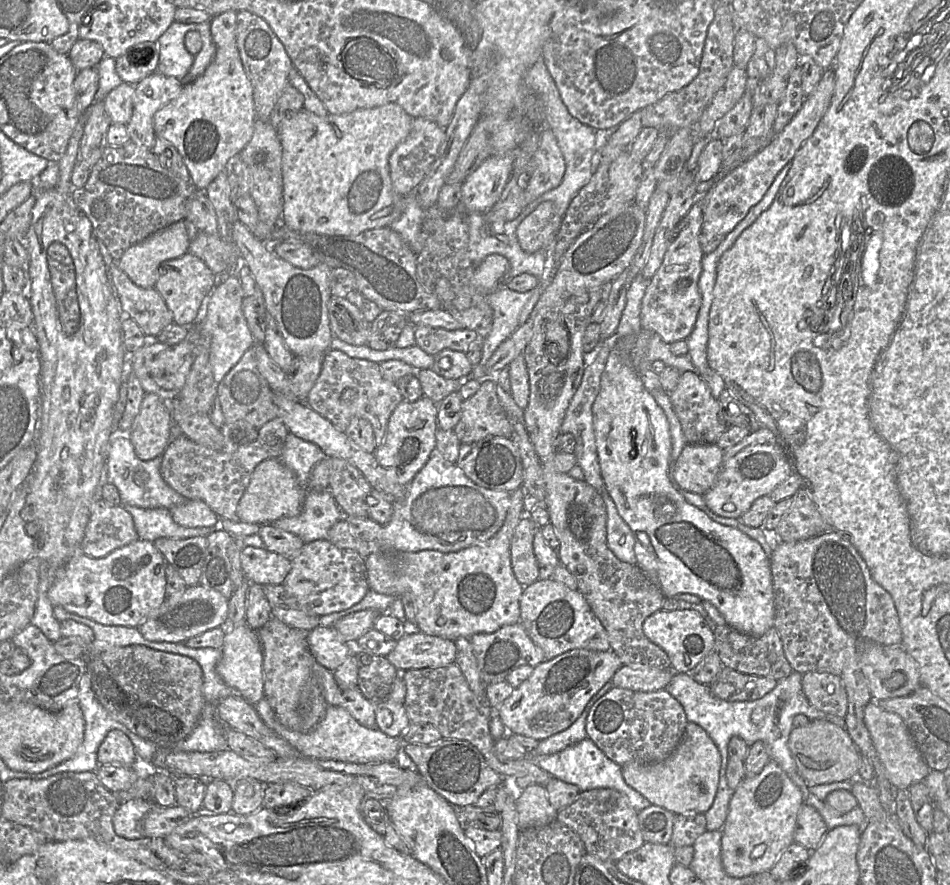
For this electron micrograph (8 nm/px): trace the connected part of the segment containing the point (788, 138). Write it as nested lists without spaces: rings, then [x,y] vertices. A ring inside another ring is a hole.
[[[832,67],[823,72],[814,91],[805,98],[801,108],[771,141],[751,158],[718,179],[701,200],[703,224],[699,236],[701,249],[709,254],[717,249],[726,235],[745,218],[749,210],[763,198],[776,176],[791,163],[797,151],[812,136],[825,116],[835,89]]]

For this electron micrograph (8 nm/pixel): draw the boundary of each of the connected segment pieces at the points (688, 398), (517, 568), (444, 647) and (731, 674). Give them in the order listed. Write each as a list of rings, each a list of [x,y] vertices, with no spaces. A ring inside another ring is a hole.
[[[697,371],[682,372],[677,386],[669,394],[687,444],[715,443],[728,425],[722,407]]]
[[[524,516],[517,524],[510,545],[511,567],[517,581],[524,587],[539,578],[539,567],[533,542],[537,525]]]
[[[420,631],[407,632],[386,655],[400,672],[410,669],[444,667],[455,663],[456,642]]]
[[[723,666],[715,680],[709,684],[712,694],[725,701],[754,701],[771,692],[777,680],[743,674]]]

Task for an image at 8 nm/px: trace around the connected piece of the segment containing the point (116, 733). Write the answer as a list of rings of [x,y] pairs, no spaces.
[[[120,730],[109,731],[98,748],[99,765],[131,767],[135,760],[135,748],[129,737]]]

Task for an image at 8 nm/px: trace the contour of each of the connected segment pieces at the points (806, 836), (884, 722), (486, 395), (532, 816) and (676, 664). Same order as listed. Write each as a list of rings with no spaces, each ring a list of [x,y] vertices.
[[[804,803],[797,814],[794,843],[813,851],[818,848],[828,831],[820,813],[814,807]]]
[[[872,700],[865,708],[864,723],[890,782],[898,790],[908,789],[911,785],[922,781],[928,775],[930,768],[899,715],[886,711],[875,700]]]
[[[493,380],[480,381],[478,390],[462,401],[460,418],[453,431],[460,444],[492,436],[510,438],[511,426],[497,398]]]
[[[533,784],[523,789],[515,805],[520,829],[544,826],[557,820],[558,811],[550,804],[542,785]]]
[[[659,610],[649,616],[642,626],[644,635],[668,655],[675,672],[691,671],[711,652],[714,652],[713,631],[706,620],[694,610]]]

